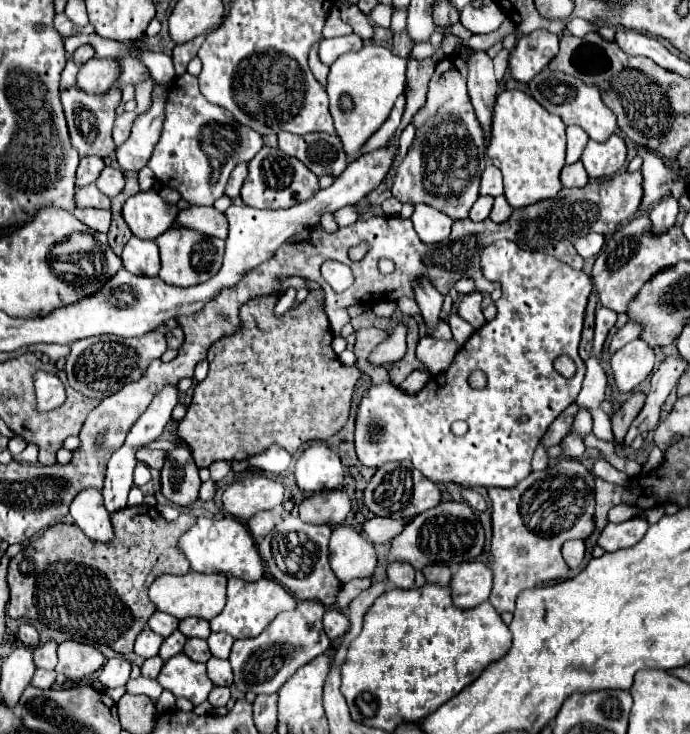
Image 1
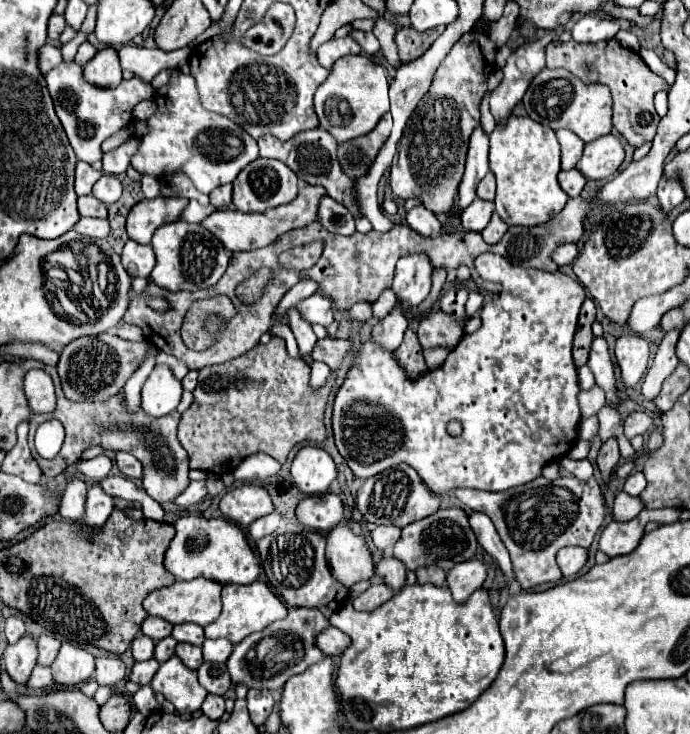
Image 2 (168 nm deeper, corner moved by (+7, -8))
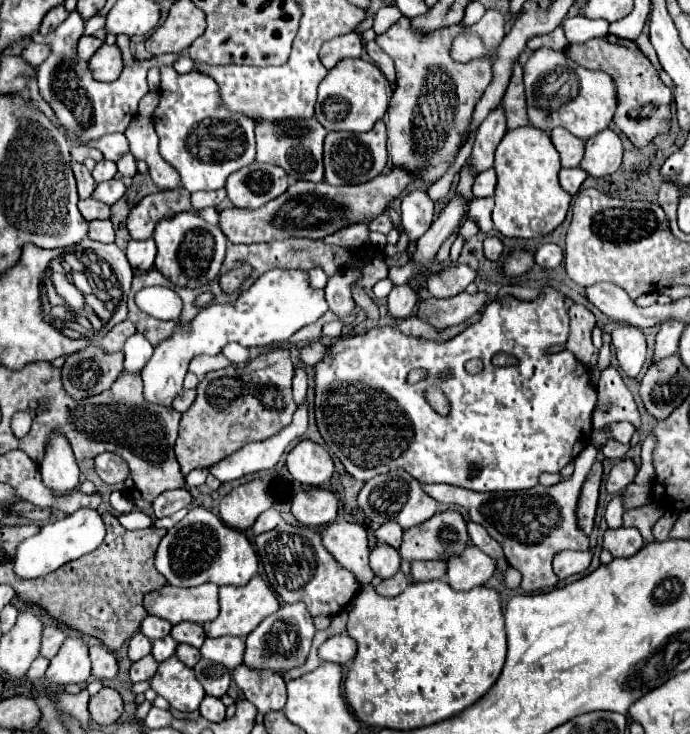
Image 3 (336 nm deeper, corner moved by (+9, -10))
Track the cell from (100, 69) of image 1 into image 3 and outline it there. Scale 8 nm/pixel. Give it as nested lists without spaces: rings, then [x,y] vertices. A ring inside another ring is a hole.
[[[102,45],[90,59],[90,71],[96,81],[116,81],[122,73],[122,57],[116,45]]]

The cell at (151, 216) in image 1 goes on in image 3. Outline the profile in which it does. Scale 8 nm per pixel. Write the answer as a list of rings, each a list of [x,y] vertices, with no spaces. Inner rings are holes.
[[[158,191],[154,195],[146,195],[138,205],[132,207],[126,227],[132,239],[144,241],[152,237],[160,219],[170,219],[184,211],[192,211],[188,191]]]

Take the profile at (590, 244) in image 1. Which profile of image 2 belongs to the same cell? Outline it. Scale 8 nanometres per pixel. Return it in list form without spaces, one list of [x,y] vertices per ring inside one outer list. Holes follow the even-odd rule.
[[[570,243],[570,245],[560,245],[560,249],[556,249],[554,253],[552,253],[552,257],[554,257],[554,261],[556,261],[556,265],[570,265],[572,261],[574,261],[574,257],[578,257],[578,247],[574,245],[574,243]]]

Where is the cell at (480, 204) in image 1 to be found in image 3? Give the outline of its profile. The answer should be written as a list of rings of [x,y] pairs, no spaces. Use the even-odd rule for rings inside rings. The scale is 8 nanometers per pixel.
[[[484,197],[484,199],[472,199],[468,205],[468,219],[472,219],[482,233],[488,233],[492,229],[492,207],[494,207],[494,199],[492,197]]]

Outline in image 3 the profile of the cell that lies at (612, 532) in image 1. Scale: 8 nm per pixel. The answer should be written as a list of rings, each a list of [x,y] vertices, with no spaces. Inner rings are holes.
[[[636,527],[624,529],[608,529],[604,533],[604,549],[610,551],[614,557],[632,557],[644,547],[644,539]]]

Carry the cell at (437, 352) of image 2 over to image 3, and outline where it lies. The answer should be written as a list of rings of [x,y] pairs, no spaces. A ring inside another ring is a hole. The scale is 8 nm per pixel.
[[[480,313],[472,315],[466,323],[462,325],[456,325],[456,327],[450,327],[450,329],[444,329],[444,331],[438,331],[426,323],[422,323],[418,317],[408,317],[402,321],[402,325],[396,325],[404,335],[412,335],[412,337],[418,337],[418,339],[432,339],[432,341],[440,341],[440,343],[446,343],[450,339],[454,339],[456,335],[460,335],[464,329],[468,329],[470,325],[474,325],[476,321],[480,319]]]

